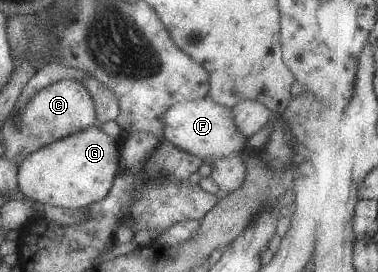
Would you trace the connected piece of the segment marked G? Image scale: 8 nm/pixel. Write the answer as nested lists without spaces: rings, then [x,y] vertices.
[[[98,124],[57,139],[29,153],[19,163],[16,174],[19,196],[64,209],[85,208],[101,201],[110,192],[112,182],[121,170],[117,149],[116,141],[103,133]]]

